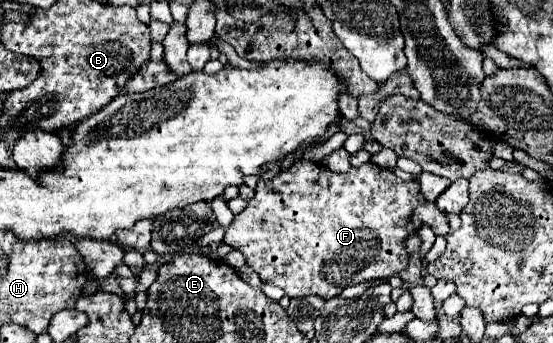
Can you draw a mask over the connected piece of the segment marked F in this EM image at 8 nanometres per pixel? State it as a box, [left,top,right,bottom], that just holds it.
[223,160,449,300]

